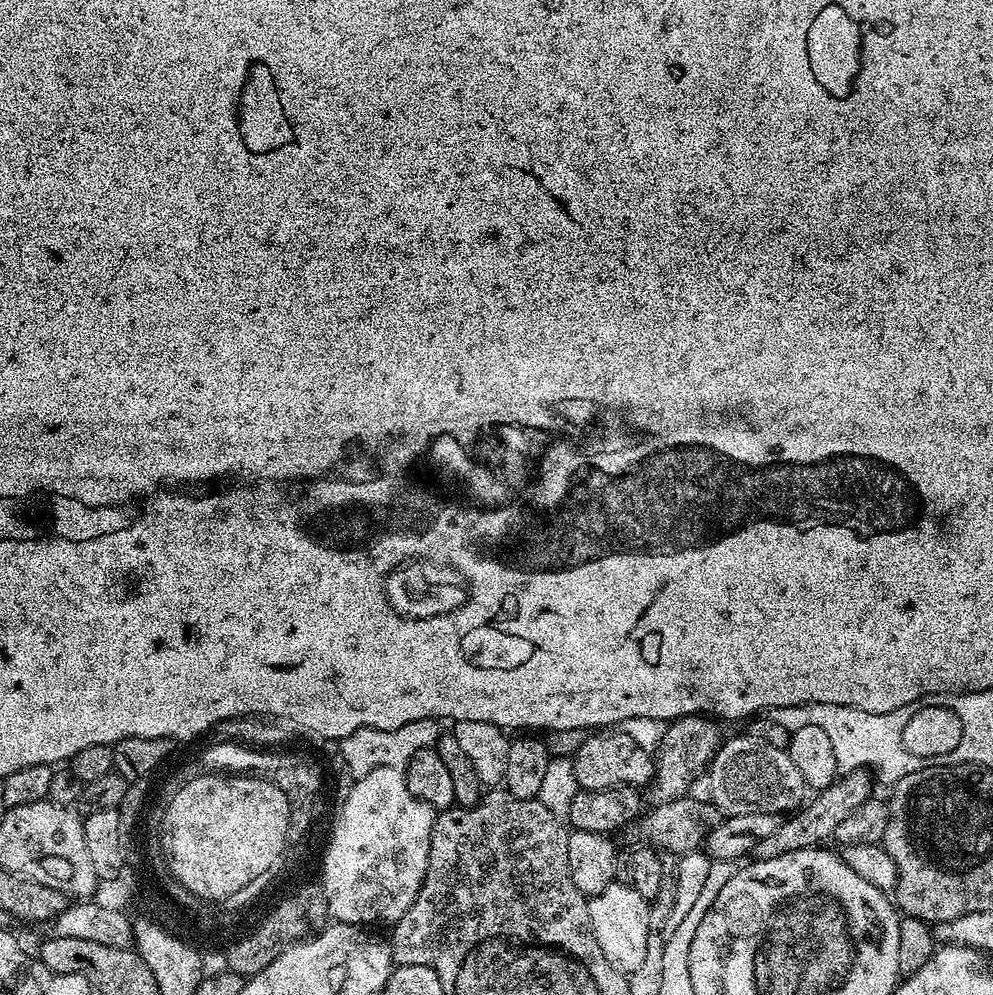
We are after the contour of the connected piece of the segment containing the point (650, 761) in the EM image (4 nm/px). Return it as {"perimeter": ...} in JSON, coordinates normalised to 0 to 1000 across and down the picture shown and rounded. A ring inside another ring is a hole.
{"perimeter":[[[600,734],[589,739],[588,745],[580,751],[575,765],[578,770],[578,782],[582,782],[582,790],[590,796],[594,794],[614,794],[615,792],[629,790],[641,794],[648,793],[648,788],[653,790],[658,787],[661,772],[658,757],[647,754],[647,750],[642,750],[642,746],[638,746],[638,742],[634,742],[634,738],[623,734]]]}

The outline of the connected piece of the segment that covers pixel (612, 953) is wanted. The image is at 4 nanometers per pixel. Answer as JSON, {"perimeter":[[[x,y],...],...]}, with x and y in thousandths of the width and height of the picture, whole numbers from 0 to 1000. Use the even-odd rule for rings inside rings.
{"perimeter":[[[616,887],[606,898],[592,905],[594,931],[602,951],[606,951],[606,959],[610,959],[610,967],[629,979],[636,978],[647,968],[651,958],[652,940],[655,939],[656,919],[654,906],[642,898],[635,888]]]}

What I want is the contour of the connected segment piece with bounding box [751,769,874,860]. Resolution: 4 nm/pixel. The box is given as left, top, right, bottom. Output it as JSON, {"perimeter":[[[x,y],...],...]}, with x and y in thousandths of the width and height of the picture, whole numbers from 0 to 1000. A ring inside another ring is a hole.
{"perimeter":[[[873,773],[853,776],[843,781],[840,787],[821,797],[813,805],[813,808],[800,817],[797,817],[792,823],[787,825],[779,838],[775,838],[768,846],[763,846],[759,850],[756,859],[762,864],[771,862],[783,862],[787,858],[799,857],[800,854],[825,851],[828,847],[836,844],[844,832],[844,828],[849,825],[868,806],[877,803],[879,781]]]}

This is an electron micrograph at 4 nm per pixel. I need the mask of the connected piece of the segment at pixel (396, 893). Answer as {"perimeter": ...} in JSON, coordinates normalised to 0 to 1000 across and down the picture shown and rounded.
{"perimeter":[[[378,772],[373,774],[375,779],[375,796],[359,796],[354,792],[350,796],[349,802],[342,809],[345,819],[342,820],[341,827],[337,828],[333,840],[324,859],[324,885],[326,884],[326,892],[324,888],[324,899],[328,910],[329,920],[334,920],[335,926],[344,929],[361,929],[364,931],[375,931],[371,929],[391,929],[390,931],[398,931],[405,919],[409,919],[409,915],[413,915],[413,911],[417,907],[417,903],[421,903],[421,894],[425,890],[425,886],[429,882],[429,870],[433,866],[433,850],[435,831],[439,825],[439,816],[429,806],[425,806],[417,798],[413,798],[413,790],[409,790],[406,775],[402,772]]]}

